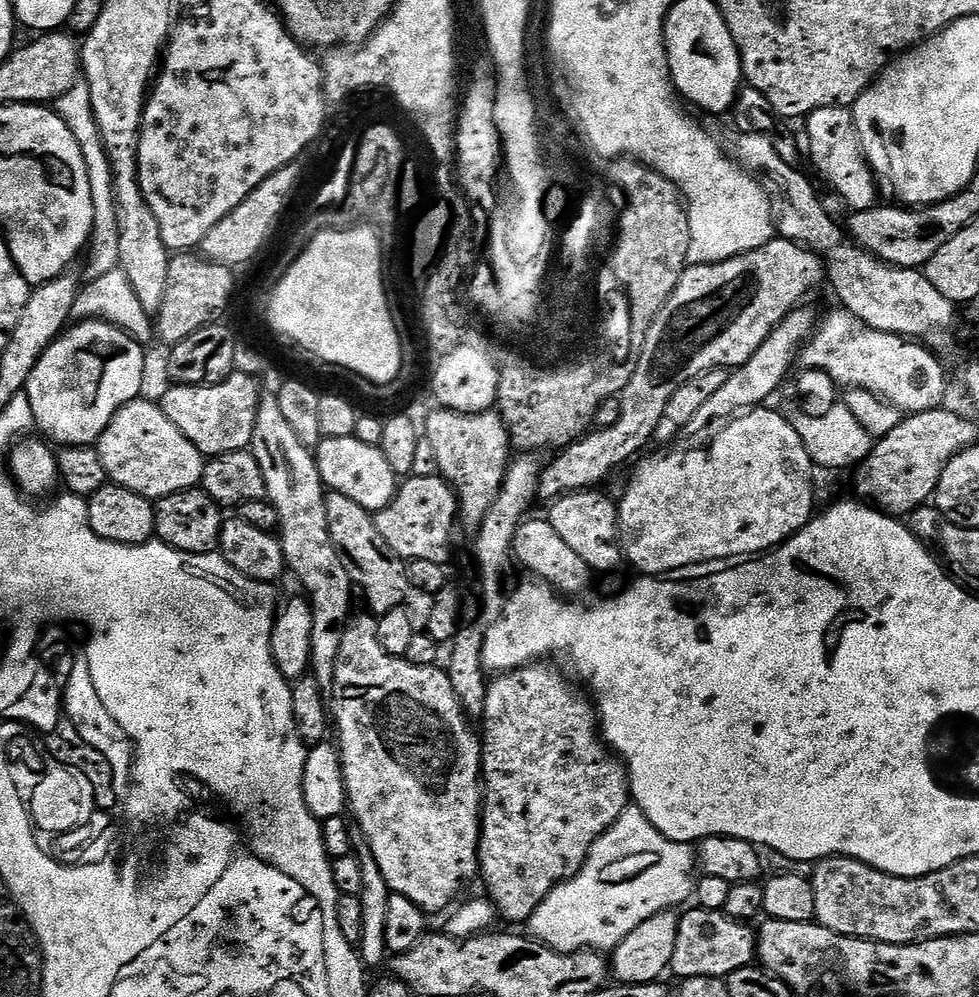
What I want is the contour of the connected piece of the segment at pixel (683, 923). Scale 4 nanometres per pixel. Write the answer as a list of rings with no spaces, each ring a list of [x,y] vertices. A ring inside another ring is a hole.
[[[699,906],[687,909],[688,913],[680,916],[678,926],[678,942],[674,942],[674,958],[670,969],[671,975],[680,976],[684,980],[693,980],[703,976],[727,978],[731,972],[739,968],[747,968],[757,959],[756,932],[747,923],[739,920],[731,920],[722,910],[711,912]]]

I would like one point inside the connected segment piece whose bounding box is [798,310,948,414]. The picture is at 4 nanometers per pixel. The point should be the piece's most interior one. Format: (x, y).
(902, 372)

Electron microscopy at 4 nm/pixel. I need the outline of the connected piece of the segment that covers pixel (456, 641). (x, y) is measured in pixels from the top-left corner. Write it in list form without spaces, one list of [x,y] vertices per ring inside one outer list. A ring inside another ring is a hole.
[[[520,454],[509,463],[507,472],[504,473],[504,481],[500,487],[498,498],[494,502],[494,506],[490,506],[490,510],[486,514],[484,523],[480,525],[476,535],[476,564],[480,567],[480,576],[484,579],[484,612],[480,613],[474,621],[468,621],[461,625],[457,634],[453,638],[450,649],[450,660],[446,663],[446,671],[450,678],[450,686],[454,686],[454,694],[458,698],[460,704],[463,706],[465,713],[472,718],[480,718],[484,715],[484,703],[486,702],[486,694],[488,693],[488,685],[490,683],[487,676],[486,669],[483,664],[482,646],[485,645],[486,634],[489,633],[490,626],[494,624],[500,617],[501,612],[504,611],[506,603],[506,588],[500,583],[503,582],[503,572],[507,570],[508,563],[513,563],[514,557],[512,554],[512,543],[516,537],[516,529],[524,523],[528,512],[532,508],[532,503],[537,503],[538,493],[540,490],[540,469],[542,467],[541,461],[536,461],[537,457],[532,454]]]

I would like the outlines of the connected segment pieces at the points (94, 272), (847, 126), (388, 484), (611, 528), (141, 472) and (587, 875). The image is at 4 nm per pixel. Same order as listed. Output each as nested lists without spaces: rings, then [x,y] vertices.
[[[78,82],[60,100],[55,101],[54,110],[70,126],[70,134],[78,138],[78,146],[82,150],[82,158],[86,162],[86,174],[90,178],[90,198],[94,202],[94,226],[92,238],[86,254],[88,256],[89,281],[98,279],[110,271],[119,269],[118,258],[118,210],[114,202],[114,186],[110,158],[106,158],[106,146],[102,146],[102,134],[98,134],[98,122],[94,118],[94,106],[90,102],[88,85]]]
[[[826,106],[822,110],[814,110],[807,116],[804,132],[808,135],[806,152],[812,155],[812,164],[824,175],[824,180],[852,207],[853,213],[865,212],[877,207],[876,192],[878,181],[868,159],[860,149],[860,135],[856,129],[856,120],[848,108]]]
[[[357,436],[346,438],[323,438],[314,449],[318,474],[322,478],[328,492],[346,494],[358,502],[370,513],[378,513],[386,506],[390,506],[396,497],[398,477],[394,470],[390,470],[390,462],[386,462],[386,454],[375,444],[362,442]]]
[[[604,490],[572,492],[547,505],[546,519],[554,531],[586,562],[593,573],[612,572],[625,563],[620,546],[620,513],[615,499],[611,500]]]
[[[147,398],[132,400],[120,407],[111,426],[100,435],[98,451],[111,483],[134,490],[153,502],[175,492],[185,492],[188,488],[197,487],[204,478],[205,456],[196,449],[194,442],[190,442],[190,438],[186,438],[186,434],[182,434],[182,430],[178,430],[178,426],[174,426],[174,422],[170,422],[170,418],[166,418],[159,403],[152,401],[151,404]]]
[[[629,806],[617,820],[612,823],[607,830],[592,844],[590,854],[586,858],[586,862],[582,866],[582,870],[574,878],[565,880],[563,884],[557,886],[551,894],[542,902],[542,906],[538,906],[538,910],[534,910],[534,914],[528,921],[527,927],[532,927],[531,935],[539,940],[548,948],[553,948],[556,952],[582,952],[585,950],[614,950],[622,942],[622,938],[626,938],[626,934],[630,934],[630,930],[634,930],[638,926],[642,926],[642,922],[646,922],[646,918],[654,918],[654,914],[659,912],[667,912],[669,910],[679,909],[679,904],[687,905],[694,896],[694,885],[698,879],[698,856],[694,851],[692,844],[676,844],[673,840],[668,840],[653,826],[646,818],[646,814],[642,814],[642,810],[638,806]]]

